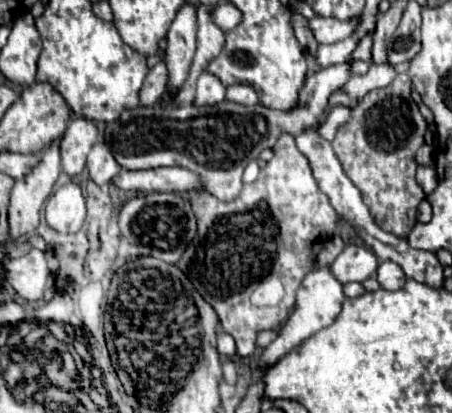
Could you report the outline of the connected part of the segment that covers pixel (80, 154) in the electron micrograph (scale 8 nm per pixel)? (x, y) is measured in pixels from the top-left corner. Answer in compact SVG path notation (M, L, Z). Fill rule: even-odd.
M74 119L60 143L62 153L62 169L66 175L76 177L86 167L86 155L94 147L98 139L98 129L88 119Z

